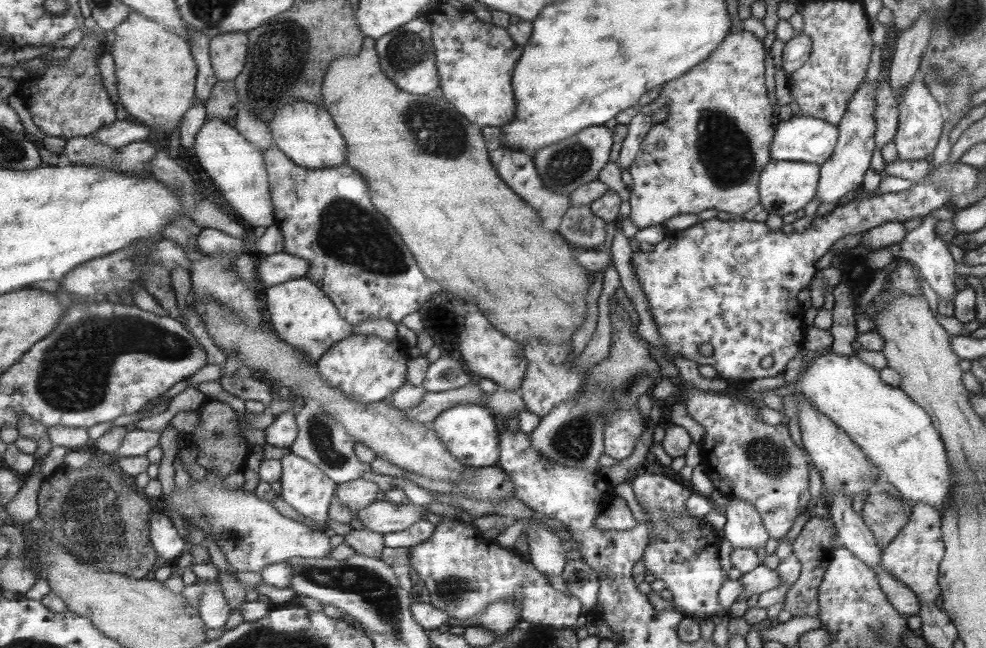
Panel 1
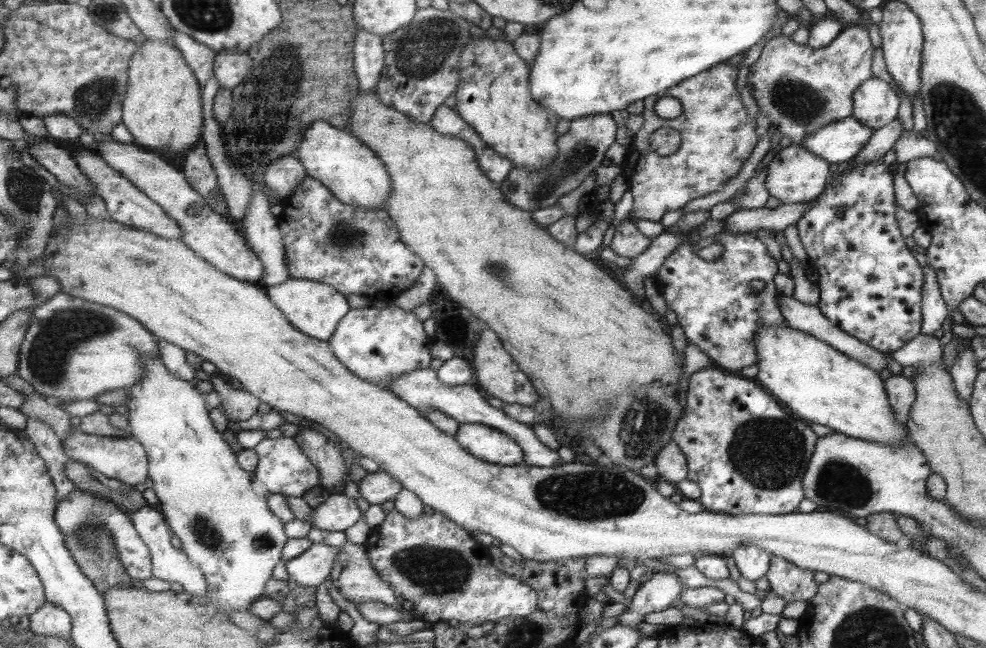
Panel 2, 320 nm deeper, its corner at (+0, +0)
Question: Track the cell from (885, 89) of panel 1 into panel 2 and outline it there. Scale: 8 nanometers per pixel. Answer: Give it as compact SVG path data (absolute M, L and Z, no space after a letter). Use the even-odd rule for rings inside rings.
M904 130L891 150L894 151L896 162L907 163L917 158L932 157L935 154L935 148L936 146L927 137L919 135L914 130Z

